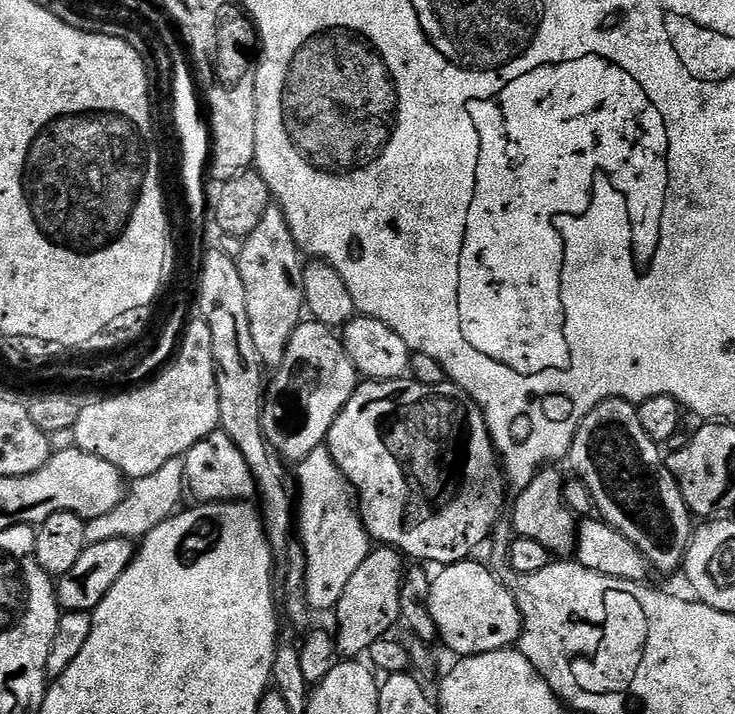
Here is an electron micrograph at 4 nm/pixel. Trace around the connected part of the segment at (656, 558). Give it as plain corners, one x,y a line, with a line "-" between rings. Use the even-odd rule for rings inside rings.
603,400
580,424
566,460
572,463
576,471
573,473
590,490
599,519
626,534
626,538
630,538
630,542
642,550
655,571
657,568
660,572
679,573
688,552
688,543
692,541
694,517
682,498
680,483
667,466
665,453
660,452
663,452
661,445
654,443
650,434
642,430
637,405
628,400

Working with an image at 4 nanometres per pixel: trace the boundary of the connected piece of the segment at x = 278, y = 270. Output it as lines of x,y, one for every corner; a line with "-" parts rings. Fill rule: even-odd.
269,206
258,227
243,237
238,263
242,286
246,286
246,314
250,314
254,350
258,350
261,365
275,366
286,358
286,346
306,312
302,290
305,261
279,206

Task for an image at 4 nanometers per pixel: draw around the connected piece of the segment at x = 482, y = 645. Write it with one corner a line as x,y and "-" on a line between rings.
469,558
458,562
457,564
446,564
439,569
440,572
437,576
433,575
431,577
432,585
430,586
430,598
428,599
428,609
430,614
434,618
434,626
438,626
438,634
440,635
439,643
441,645
445,644
452,652
457,652
455,655
457,657
463,658
466,656
477,656
478,654
486,654
487,652
497,652
503,648
513,647
520,639
520,629
522,627
520,622
520,611
518,610
518,602
514,598
511,587
507,583
503,584
490,569
484,564
479,564
476,558

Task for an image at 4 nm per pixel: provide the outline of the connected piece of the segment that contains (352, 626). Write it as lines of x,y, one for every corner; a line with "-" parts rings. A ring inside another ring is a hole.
373,547
372,552
350,577
342,598
336,603
336,628
334,635
339,655
344,658
360,658
379,640
385,639
400,615
400,591
406,575
406,560
395,548
-
405,563
405,564
404,564

